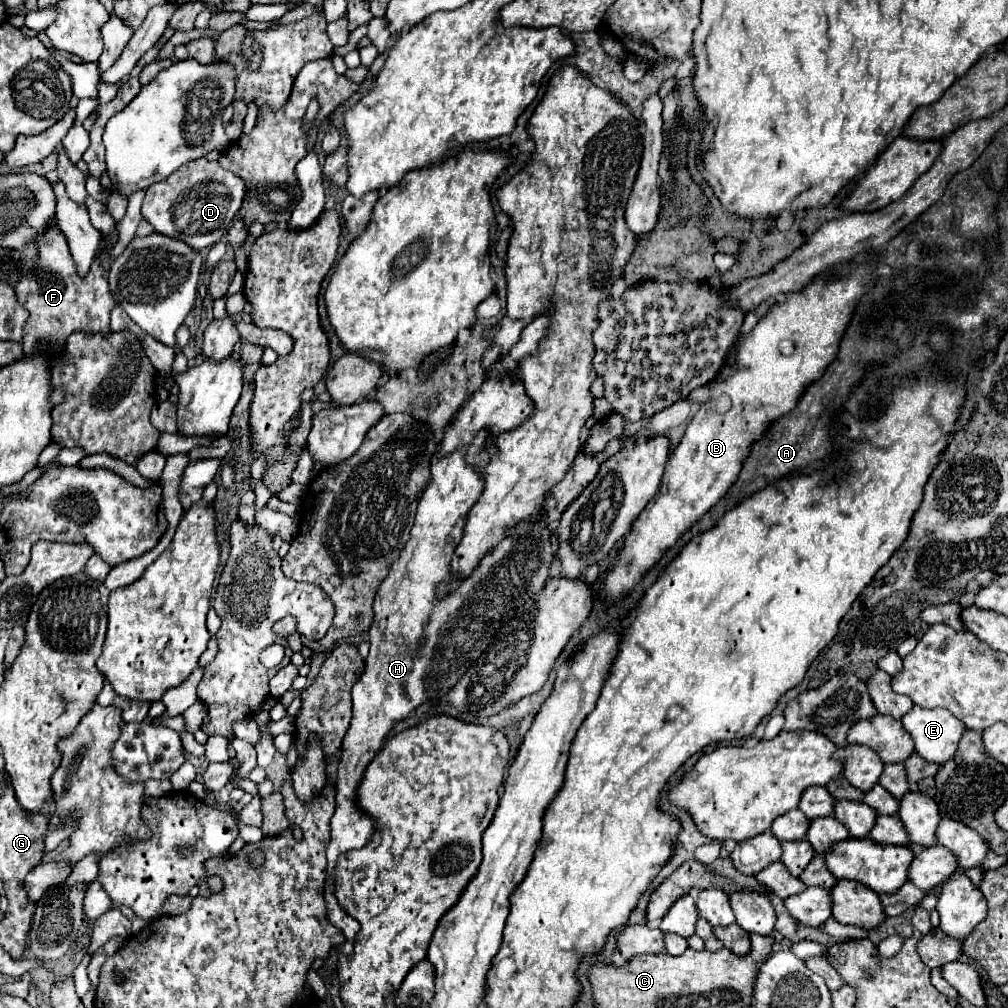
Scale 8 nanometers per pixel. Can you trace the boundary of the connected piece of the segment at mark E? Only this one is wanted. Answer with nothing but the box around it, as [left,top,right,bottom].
[901,706,965,764]

